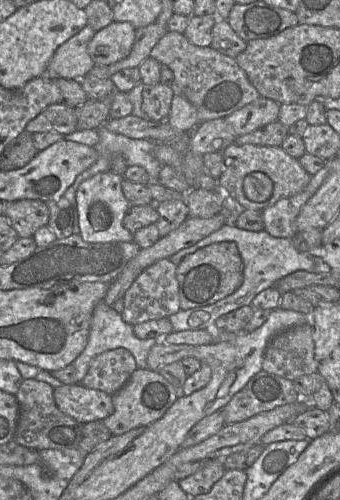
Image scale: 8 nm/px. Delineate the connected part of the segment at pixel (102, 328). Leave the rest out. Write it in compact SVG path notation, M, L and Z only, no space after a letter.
M102 300L96 305L94 309L87 345L83 352L74 360L72 364L76 370L77 382L80 383L86 376L90 362L97 355L117 348L127 349L135 358L137 367L139 369L146 369L148 353L150 349L157 345L159 342L161 341L157 341L156 339L137 338L133 332L133 326L126 323L122 319L121 313L113 310L105 303L104 300Z

